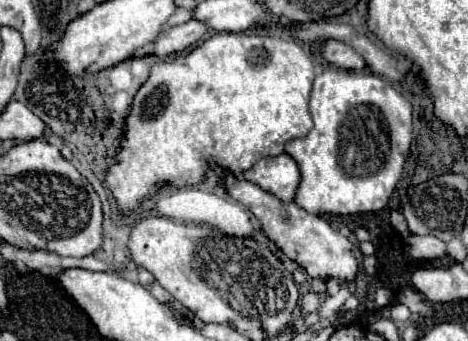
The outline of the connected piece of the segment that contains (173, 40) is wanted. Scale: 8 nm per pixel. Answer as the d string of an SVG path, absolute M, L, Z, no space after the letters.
M194 19L186 21L182 25L170 27L156 37L152 55L166 57L170 53L180 53L180 51L188 49L190 45L194 45L198 39L202 39L206 33L208 33L208 27L200 25L200 21L194 21Z

